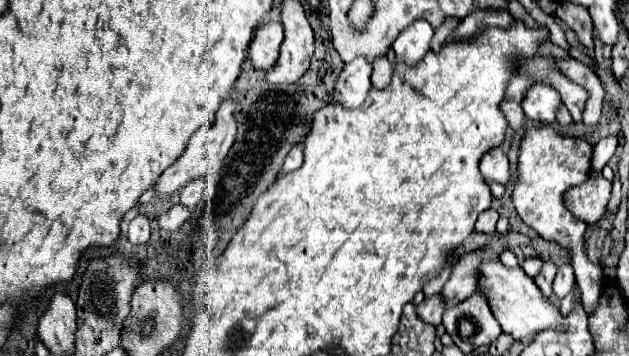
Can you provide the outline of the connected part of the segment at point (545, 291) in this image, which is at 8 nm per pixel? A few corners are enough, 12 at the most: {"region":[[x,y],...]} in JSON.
{"region":[[544,263],[534,283],[546,299],[552,297],[554,263]]}

